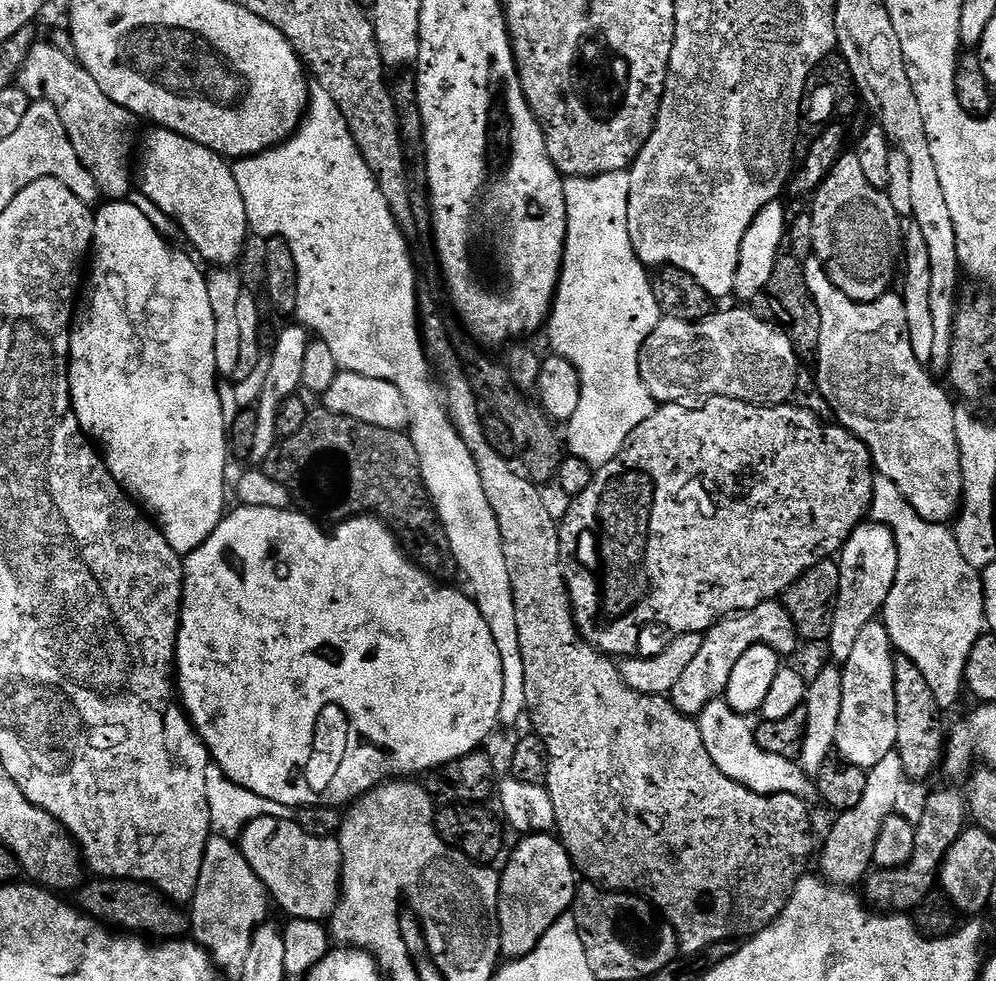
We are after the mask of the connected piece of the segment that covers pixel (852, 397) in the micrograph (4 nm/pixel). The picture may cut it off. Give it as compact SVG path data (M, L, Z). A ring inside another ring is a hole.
M809 259L804 273L806 286L816 300L822 318L814 375L826 402L830 402L833 417L839 427L853 432L866 445L875 471L881 476L888 476L890 482L902 490L906 502L910 502L923 520L947 525L959 513L962 498L962 466L956 437L957 405L952 404L951 398L936 385L937 377L918 362L918 358L914 358L903 295L896 293L895 296L895 291L889 290L872 304L858 304L832 285L819 260Z

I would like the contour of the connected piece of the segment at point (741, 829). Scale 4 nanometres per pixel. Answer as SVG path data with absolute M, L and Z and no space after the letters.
M421 291L418 296L418 312L419 312L419 321L420 321L420 339L424 342L424 350L428 354L428 359L434 365L435 371L438 373L439 379L442 381L443 391L446 393L446 403L448 406L448 417L452 420L452 424L458 430L458 434L462 438L462 442L466 444L466 450L470 450L470 454L474 458L474 462L478 466L478 478L482 478L482 490L486 490L486 502L490 502L490 510L494 510L494 518L498 518L498 530L502 534L502 554L506 558L506 570L510 574L510 586L512 587L512 597L514 598L514 622L518 626L518 646L520 647L520 653L522 654L522 670L526 670L526 702L524 707L526 709L527 719L532 719L532 728L531 731L535 735L540 737L540 740L546 746L548 751L548 779L546 781L546 787L548 793L550 794L550 802L554 802L554 818L556 819L555 831L558 833L558 837L561 843L564 844L565 849L569 854L569 858L572 859L572 864L577 873L585 881L591 882L593 884L600 885L601 888L605 890L611 890L614 892L631 892L637 896L643 896L665 920L668 921L668 925L671 926L675 932L677 938L680 940L680 952L686 954L686 952L700 952L703 953L705 950L712 947L712 945L722 942L723 940L731 940L733 942L739 941L741 938L751 938L756 935L757 932L760 932L764 928L768 928L773 924L778 917L780 917L780 911L788 905L788 899L792 896L792 891L796 889L796 884L799 882L801 876L805 875L806 869L804 868L808 864L808 859L812 856L812 820L808 817L808 808L803 799L794 794L774 794L773 796L763 796L757 792L750 791L746 786L742 786L738 782L734 782L730 778L726 778L726 774L722 774L722 770L718 770L718 766L714 766L714 762L710 758L710 754L706 754L706 746L702 742L702 734L700 733L699 723L693 717L683 716L677 708L672 704L671 699L662 697L662 696L644 696L640 692L635 692L630 690L626 686L626 682L620 676L620 670L617 664L617 661L611 656L605 656L603 652L598 648L592 647L591 644L588 644L582 637L580 637L580 631L576 629L576 619L572 616L572 599L568 596L568 587L564 581L564 566L560 562L560 525L558 523L557 517L552 517L552 512L548 509L548 504L544 501L544 496L539 487L527 475L518 473L512 469L512 464L495 448L494 445L488 441L488 432L484 429L484 420L480 417L480 408L482 412L482 404L478 399L476 392L470 386L468 381L468 375L464 373L464 365L459 356L456 354L456 347L452 345L452 334L450 331L450 324L447 324L442 317L436 313L436 300L431 296L430 293Z

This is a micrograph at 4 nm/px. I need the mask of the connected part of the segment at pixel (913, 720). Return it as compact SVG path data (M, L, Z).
M897 655L894 662L894 702L898 718L898 738L894 751L902 758L904 775L909 781L928 780L941 767L946 751L946 728L944 732L944 720L940 717L942 709L936 700L934 690L930 690L930 686L922 678L922 672L914 666L914 662L910 662L910 658L902 655Z

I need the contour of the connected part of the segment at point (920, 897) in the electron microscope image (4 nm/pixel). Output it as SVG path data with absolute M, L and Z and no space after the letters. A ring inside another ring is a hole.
M936 792L928 800L920 820L915 821L914 854L903 868L876 868L869 871L863 881L862 896L869 905L877 904L877 909L887 910L892 914L908 914L920 907L924 899L931 894L938 884L940 865L943 864L950 846L969 823L968 806L963 795L956 792Z

